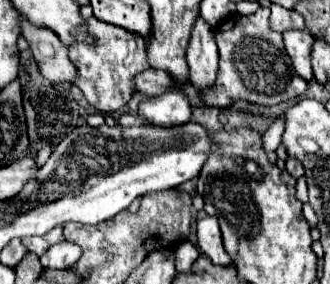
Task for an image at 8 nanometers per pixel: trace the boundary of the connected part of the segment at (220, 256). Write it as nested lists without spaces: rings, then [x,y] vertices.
[[[205,217],[197,221],[197,241],[199,249],[215,263],[215,265],[229,265],[229,255],[221,243],[221,231],[215,217]]]

